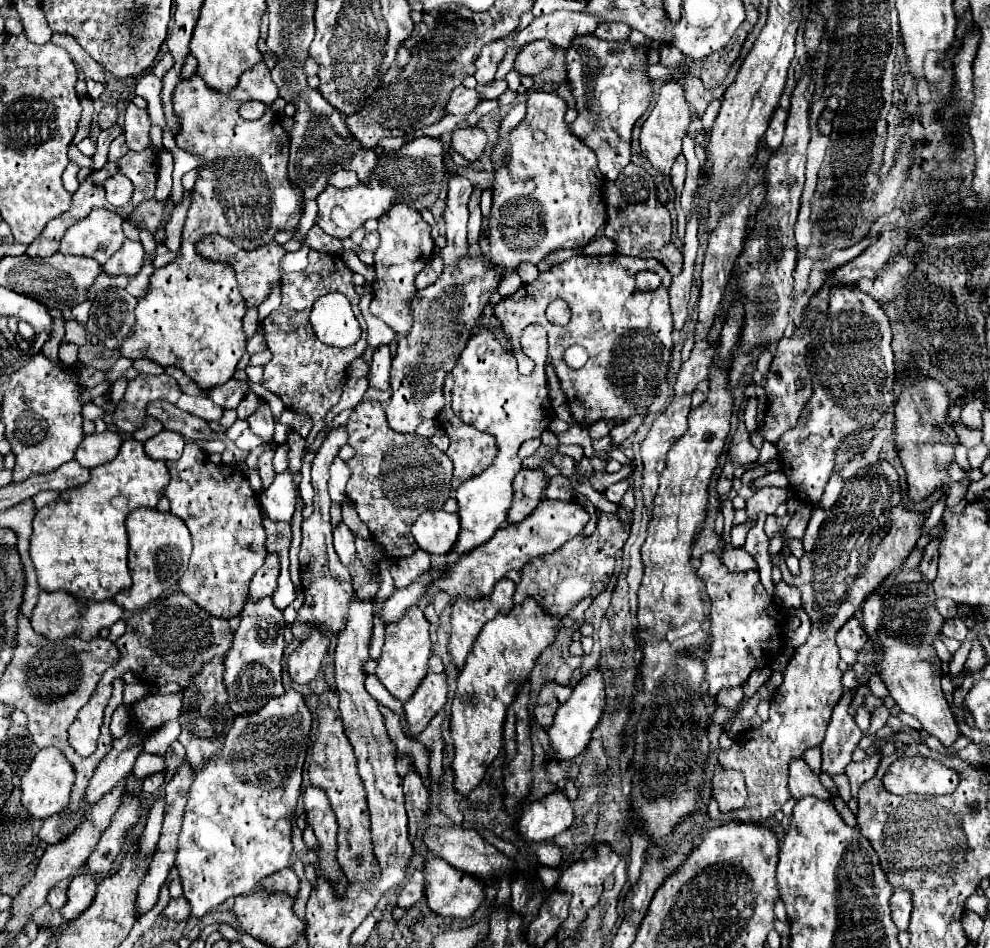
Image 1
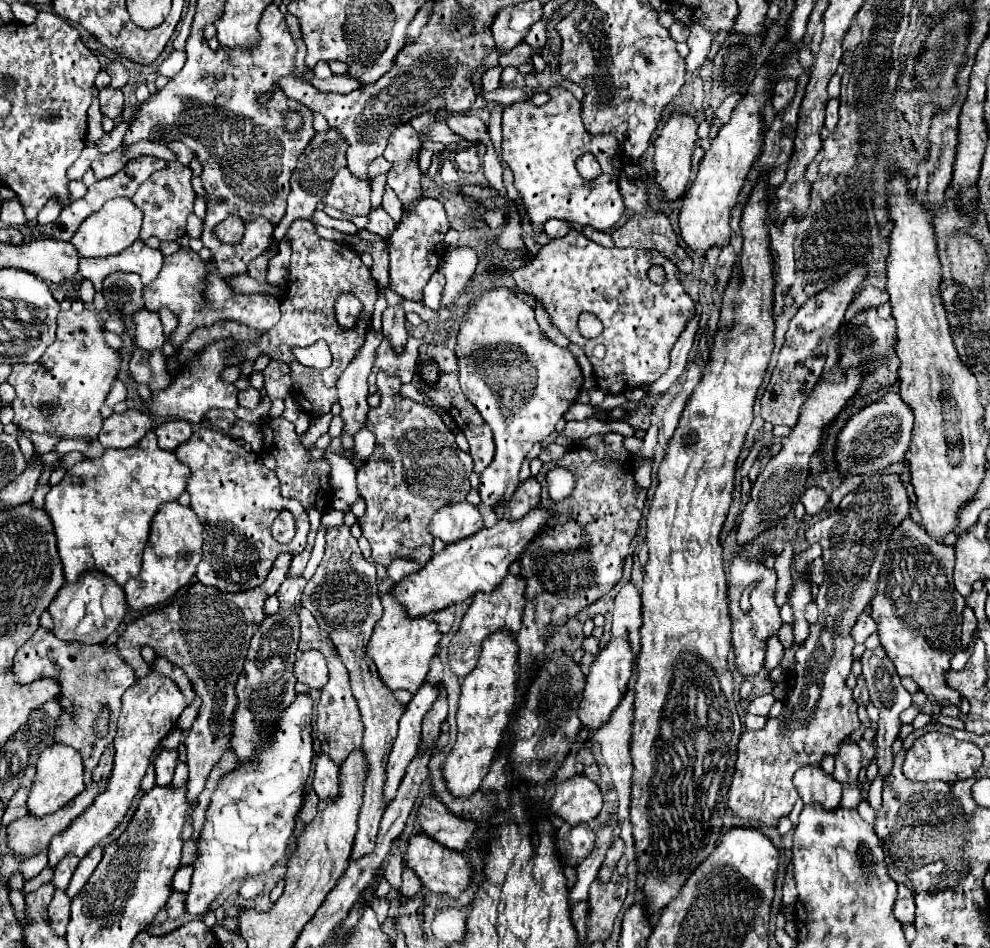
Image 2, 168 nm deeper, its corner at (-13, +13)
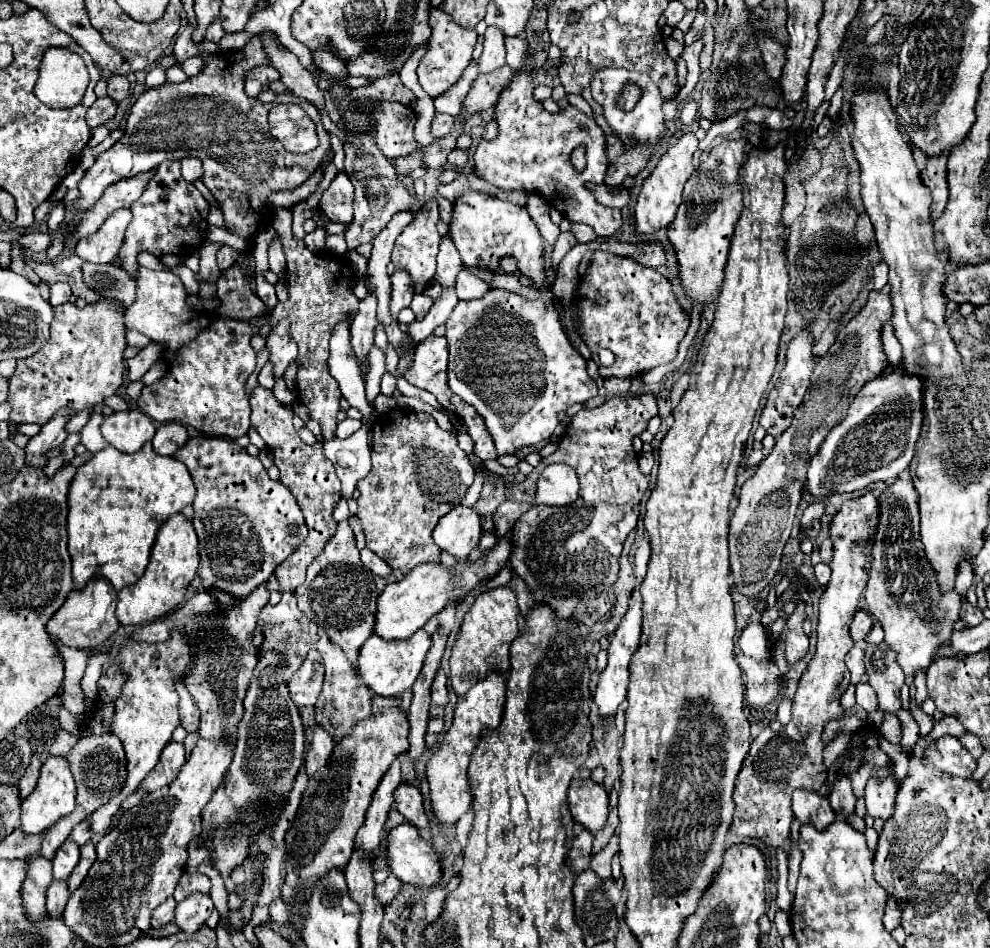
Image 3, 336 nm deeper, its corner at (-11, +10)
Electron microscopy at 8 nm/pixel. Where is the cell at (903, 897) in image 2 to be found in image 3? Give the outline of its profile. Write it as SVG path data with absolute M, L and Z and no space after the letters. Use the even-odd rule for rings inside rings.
M888 898L886 904L886 914L884 914L884 928L888 932L892 932L894 928L900 926L900 904L896 904L896 900Z

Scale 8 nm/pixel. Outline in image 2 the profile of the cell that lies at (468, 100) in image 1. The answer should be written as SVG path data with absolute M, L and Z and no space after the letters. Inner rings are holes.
M492 67L492 69L488 69L488 71L482 75L482 89L484 89L484 91L494 91L494 89L498 89L498 85L500 85L500 73L502 73L502 67Z

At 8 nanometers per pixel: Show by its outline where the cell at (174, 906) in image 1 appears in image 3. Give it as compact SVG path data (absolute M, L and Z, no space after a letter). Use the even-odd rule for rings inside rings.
M168 898L164 904L160 904L154 912L152 912L152 928L162 928L168 922L174 920L174 908L176 908L176 900Z

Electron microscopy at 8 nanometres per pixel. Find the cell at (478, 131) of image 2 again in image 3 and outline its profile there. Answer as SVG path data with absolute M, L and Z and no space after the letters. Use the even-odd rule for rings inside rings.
M436 114L434 122L432 122L432 134L434 134L436 138L442 138L442 136L452 134L452 130L454 130L454 116Z

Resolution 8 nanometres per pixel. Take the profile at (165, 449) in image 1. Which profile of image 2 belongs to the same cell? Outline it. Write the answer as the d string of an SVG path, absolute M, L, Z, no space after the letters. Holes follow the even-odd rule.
M164 421L154 429L156 437L158 437L158 445L166 451L174 451L178 445L182 445L184 441L190 439L192 435L192 425L188 421Z

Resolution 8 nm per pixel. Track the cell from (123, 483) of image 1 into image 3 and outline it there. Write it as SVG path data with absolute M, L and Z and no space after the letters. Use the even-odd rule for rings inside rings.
M144 444L138 452L126 454L114 446L106 446L96 452L84 466L76 470L68 490L68 552L72 558L72 580L74 588L84 588L92 578L106 578L116 590L134 584L146 570L150 550L160 524L174 512L192 504L196 496L194 482L188 468L172 458L154 452L152 444Z

